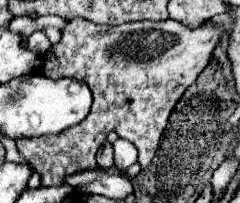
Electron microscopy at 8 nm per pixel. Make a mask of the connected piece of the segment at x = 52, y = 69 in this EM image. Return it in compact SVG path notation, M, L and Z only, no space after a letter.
M72 18L58 44L42 56L38 74L48 78L76 78L88 84L94 102L84 122L60 132L58 136L16 138L20 154L42 176L42 186L58 186L70 174L96 166L96 152L106 142L106 134L116 130L120 138L130 140L140 150L140 166L146 168L160 144L168 116L184 90L208 66L210 54L224 32L212 22L196 30L176 20L164 22L128 22L120 26L98 26L82 18Z

